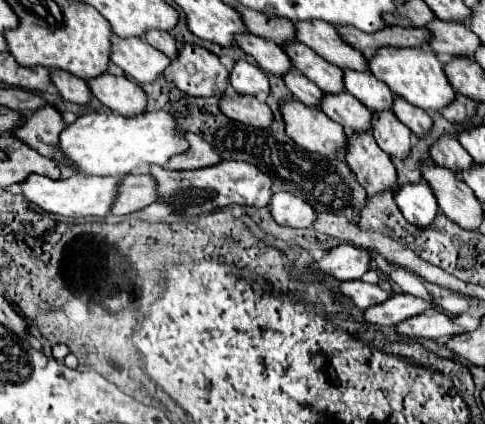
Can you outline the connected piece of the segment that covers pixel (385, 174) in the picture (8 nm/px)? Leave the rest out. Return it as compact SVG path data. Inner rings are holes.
M349 134L347 164L357 176L357 182L369 196L385 190L397 190L397 170L385 152L377 148L371 134Z

